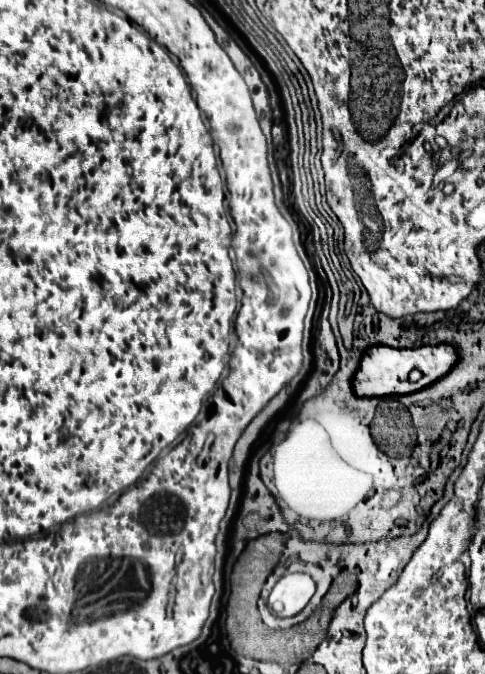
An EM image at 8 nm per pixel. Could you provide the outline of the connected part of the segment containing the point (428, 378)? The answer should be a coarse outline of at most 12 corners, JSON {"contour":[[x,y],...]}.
{"contour":[[448,344],[372,346],[352,376],[356,396],[402,396],[456,364]]}

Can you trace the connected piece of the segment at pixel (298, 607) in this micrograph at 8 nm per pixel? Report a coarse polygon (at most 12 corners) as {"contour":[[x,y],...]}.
{"contour":[[284,574],[268,596],[268,610],[296,616],[316,592],[308,574]]}

